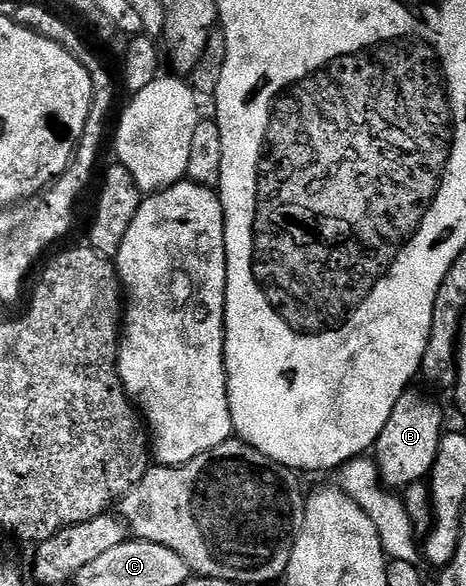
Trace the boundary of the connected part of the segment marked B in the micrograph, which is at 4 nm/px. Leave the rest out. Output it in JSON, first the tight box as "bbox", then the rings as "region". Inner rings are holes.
{"bbox":[373,390,443,490],"region":[[[415,390],[405,391],[395,402],[390,419],[377,438],[373,456],[381,481],[386,487],[399,490],[401,486],[426,479],[433,470],[435,456],[438,455],[443,427],[443,414],[440,408],[425,395]]]}

